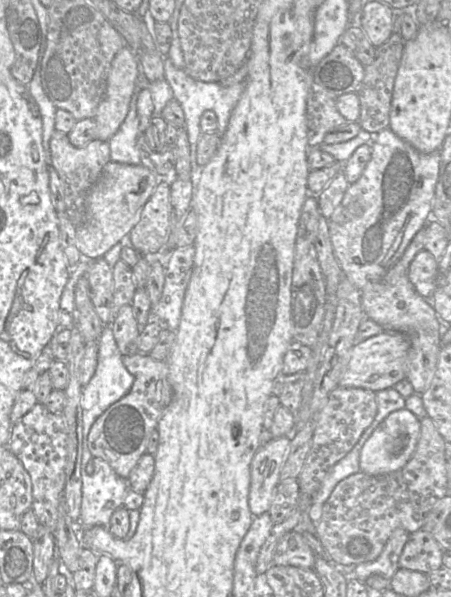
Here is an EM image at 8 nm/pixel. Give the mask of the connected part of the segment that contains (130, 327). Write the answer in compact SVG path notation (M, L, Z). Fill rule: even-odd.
M131 304L124 305L118 310L111 324L111 330L123 356L132 356L138 353L137 338L140 327L136 322Z

